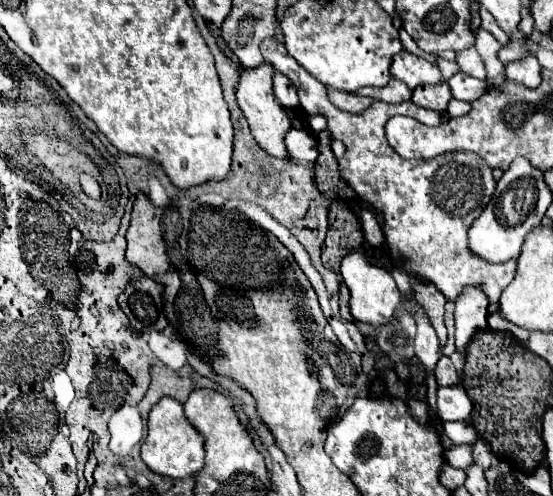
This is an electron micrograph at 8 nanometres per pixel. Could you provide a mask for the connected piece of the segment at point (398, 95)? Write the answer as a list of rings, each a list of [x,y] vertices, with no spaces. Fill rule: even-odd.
[[[392,78],[384,88],[360,88],[354,94],[370,96],[374,100],[382,100],[382,102],[390,102],[390,104],[400,104],[404,100],[410,100],[412,90],[408,86],[404,86],[404,82]]]

